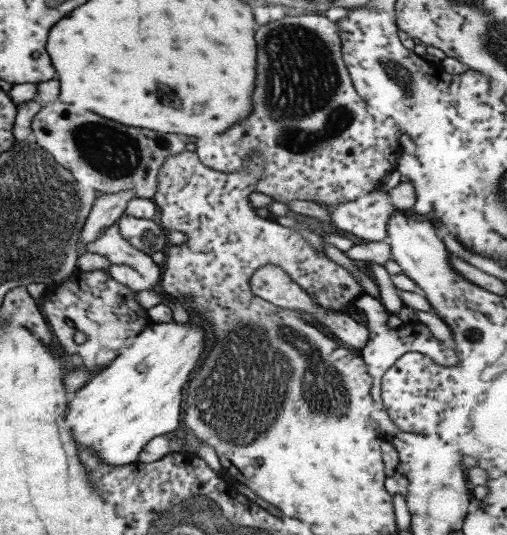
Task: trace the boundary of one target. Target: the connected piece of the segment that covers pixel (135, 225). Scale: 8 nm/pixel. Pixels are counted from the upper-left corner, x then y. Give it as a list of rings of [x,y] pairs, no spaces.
[[[124,214],[116,224],[119,226],[122,236],[144,254],[152,255],[154,252],[164,252],[169,244],[168,232],[152,219],[141,219]]]

